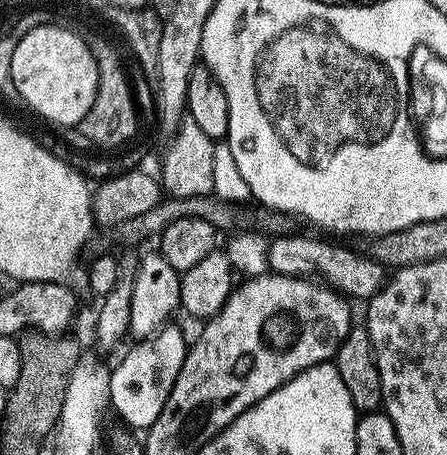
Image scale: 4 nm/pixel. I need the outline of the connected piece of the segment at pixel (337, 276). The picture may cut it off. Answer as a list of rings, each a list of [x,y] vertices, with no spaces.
[[[299,233],[279,235],[269,241],[268,270],[288,277],[308,277],[321,280],[324,284],[346,298],[368,302],[387,280],[387,270],[364,252],[353,251],[315,237],[305,237]]]

